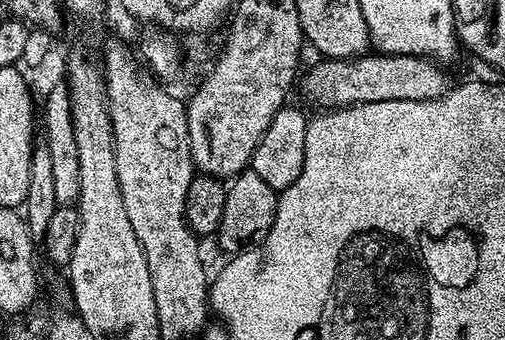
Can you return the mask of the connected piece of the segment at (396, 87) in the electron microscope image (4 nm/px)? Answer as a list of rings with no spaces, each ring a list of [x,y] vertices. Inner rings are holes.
[[[378,52],[376,55],[350,57],[347,61],[321,59],[318,62],[318,65],[311,66],[306,73],[304,70],[299,81],[299,89],[301,85],[306,99],[313,105],[321,105],[317,107],[344,109],[346,105],[362,105],[363,103],[379,103],[380,101],[426,101],[427,99],[439,99],[451,88],[448,71],[440,69],[434,58],[417,57],[413,53]]]

